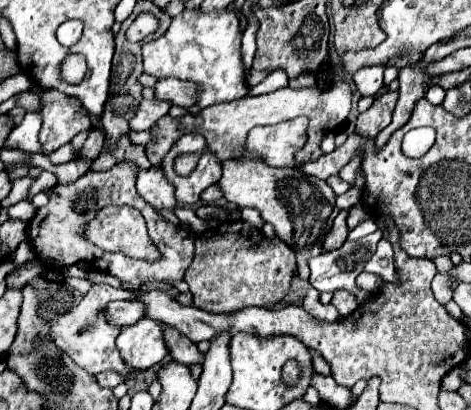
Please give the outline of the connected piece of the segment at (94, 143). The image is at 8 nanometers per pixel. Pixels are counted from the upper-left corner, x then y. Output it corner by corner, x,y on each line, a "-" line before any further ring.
93,127
87,141
85,141
85,145
83,145
83,155
87,159
95,159
99,155
101,147
103,147
103,131
99,127

